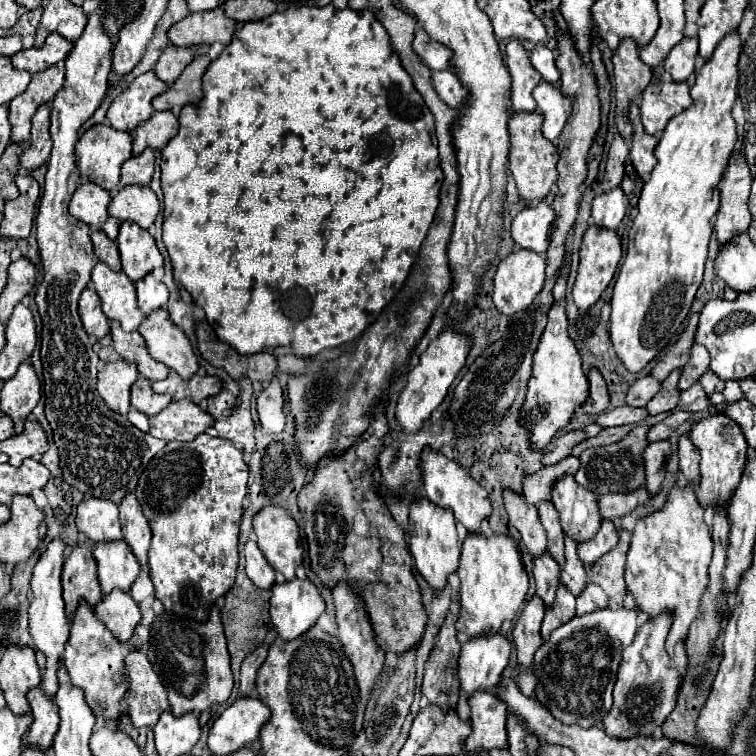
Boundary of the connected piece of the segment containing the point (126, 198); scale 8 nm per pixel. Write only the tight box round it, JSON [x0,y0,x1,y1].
[109,186,159,228]

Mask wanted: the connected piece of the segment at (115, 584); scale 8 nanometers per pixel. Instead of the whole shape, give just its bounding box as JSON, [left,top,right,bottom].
[93,540,139,594]

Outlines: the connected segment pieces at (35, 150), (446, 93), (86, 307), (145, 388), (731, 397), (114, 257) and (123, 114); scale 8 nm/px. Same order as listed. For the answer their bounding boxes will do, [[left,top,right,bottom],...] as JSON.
[[21,104,51,170],[433,70,467,108],[79,286,109,340],[131,376,171,416],[723,380,745,404],[91,230,121,272],[107,70,169,132]]

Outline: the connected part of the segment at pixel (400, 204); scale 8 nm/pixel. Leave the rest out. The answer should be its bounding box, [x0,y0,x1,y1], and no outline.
[161,4,443,358]

